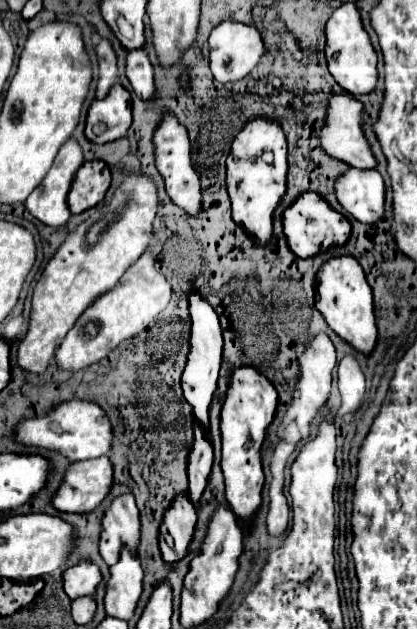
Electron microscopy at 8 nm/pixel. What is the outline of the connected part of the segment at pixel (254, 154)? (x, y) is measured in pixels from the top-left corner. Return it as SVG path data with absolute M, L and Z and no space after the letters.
M254 118L234 136L226 158L226 188L232 202L232 218L242 226L256 244L272 238L272 214L286 192L286 134L276 120Z

